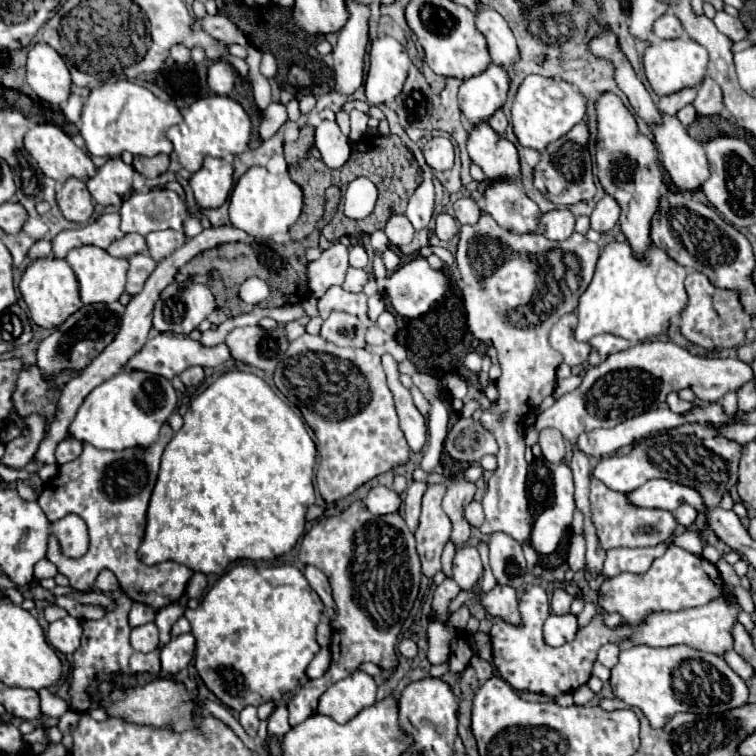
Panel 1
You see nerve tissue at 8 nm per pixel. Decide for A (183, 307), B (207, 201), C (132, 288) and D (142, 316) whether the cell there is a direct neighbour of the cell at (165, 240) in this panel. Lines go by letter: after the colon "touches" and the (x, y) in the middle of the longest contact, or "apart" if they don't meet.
A: apart
B: apart
C: touches (151, 257)
D: touches (172, 251)

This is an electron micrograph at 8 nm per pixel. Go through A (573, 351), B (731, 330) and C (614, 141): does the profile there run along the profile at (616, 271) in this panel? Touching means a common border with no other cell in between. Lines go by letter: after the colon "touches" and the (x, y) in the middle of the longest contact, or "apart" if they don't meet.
A: touches (575, 330)
B: touches (686, 292)
C: touches (632, 248)

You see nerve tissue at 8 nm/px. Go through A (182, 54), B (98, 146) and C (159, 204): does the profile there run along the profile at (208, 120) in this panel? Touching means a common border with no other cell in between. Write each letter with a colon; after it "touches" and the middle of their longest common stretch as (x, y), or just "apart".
A: apart
B: touches (169, 128)
C: apart

